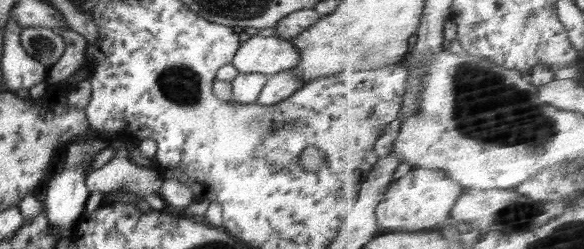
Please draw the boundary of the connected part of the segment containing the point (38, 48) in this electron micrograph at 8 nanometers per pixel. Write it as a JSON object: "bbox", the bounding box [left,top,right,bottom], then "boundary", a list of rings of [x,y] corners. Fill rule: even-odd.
{"bbox":[21,26,66,70],"boundary":[[[43,26],[21,28],[21,45],[47,70],[59,61],[66,46],[60,35]]]}

